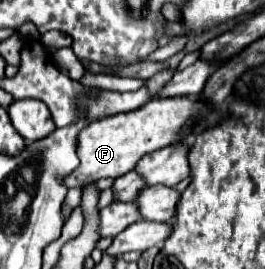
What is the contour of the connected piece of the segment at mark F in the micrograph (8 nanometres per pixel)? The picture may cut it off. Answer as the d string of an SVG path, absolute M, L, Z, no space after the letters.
M154 97L140 109L88 123L78 133L76 153L78 153L80 165L74 169L70 177L64 177L64 187L68 189L86 187L98 179L104 179L104 177L116 179L132 171L138 159L142 159L144 155L160 147L168 147L172 141L176 141L182 125L188 119L192 119L196 111L200 111L200 103L192 97L170 97L170 99Z

